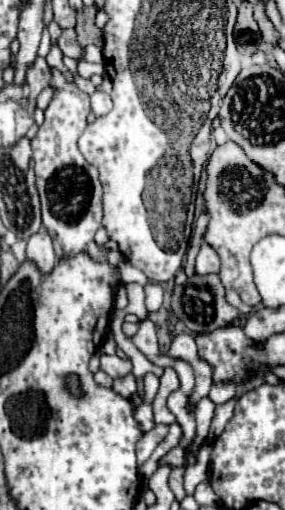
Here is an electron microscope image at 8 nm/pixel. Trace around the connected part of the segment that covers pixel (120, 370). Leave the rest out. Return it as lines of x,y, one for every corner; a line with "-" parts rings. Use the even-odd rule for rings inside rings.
107,354
101,356
101,370
107,372
113,380
131,374
131,368
133,368
133,366
131,366
129,360
121,360
121,358
117,358
115,354
113,354
113,356
107,356

